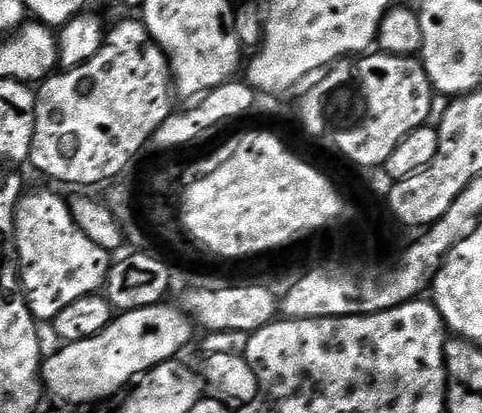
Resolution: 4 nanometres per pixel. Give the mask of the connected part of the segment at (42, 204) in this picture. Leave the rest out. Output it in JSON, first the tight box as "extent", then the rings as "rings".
{"extent":[16,191,111,322],"rings":[[[27,191],[16,210],[16,246],[22,292],[34,319],[39,322],[52,322],[56,314],[72,306],[72,302],[105,289],[111,253],[92,242],[92,238],[76,226],[67,197],[57,196],[54,192]]]}

